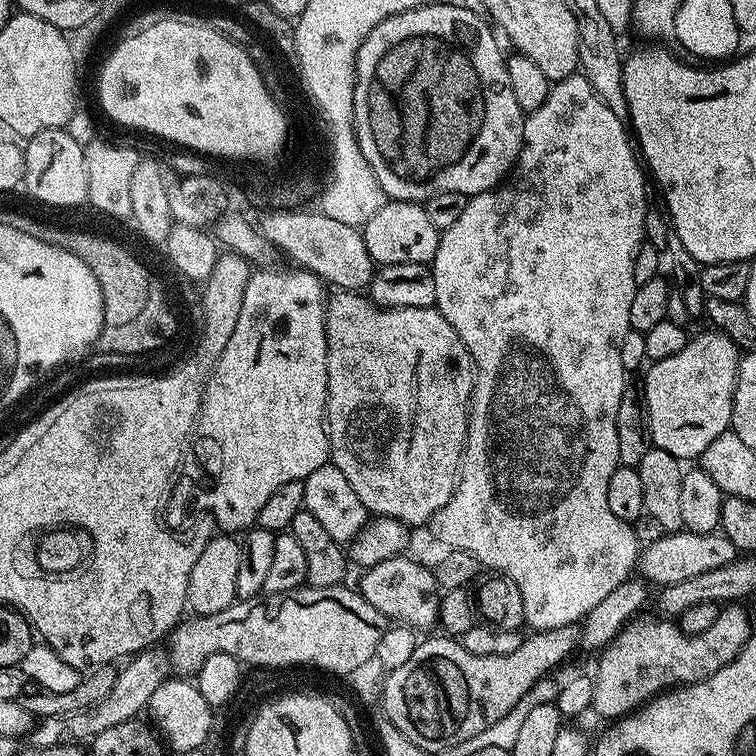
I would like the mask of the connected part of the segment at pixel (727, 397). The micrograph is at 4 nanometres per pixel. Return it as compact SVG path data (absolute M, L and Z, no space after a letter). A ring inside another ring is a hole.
M707 330L708 332L700 332L689 339L686 346L682 346L682 354L673 354L670 358L662 358L655 361L651 365L652 369L648 372L648 377L642 383L642 391L644 393L644 402L648 406L648 417L650 418L650 430L652 431L652 443L655 447L666 450L670 454L674 454L677 460L687 462L687 460L695 461L706 450L706 446L710 446L710 442L714 442L714 438L718 438L718 434L729 431L732 422L732 395L736 389L736 375L738 374L738 366L740 365L741 349L725 334L725 332L717 332L715 330Z

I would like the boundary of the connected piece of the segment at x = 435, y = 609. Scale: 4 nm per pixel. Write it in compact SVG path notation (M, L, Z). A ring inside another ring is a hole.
M406 555L395 556L386 562L378 562L378 566L363 569L364 577L360 580L358 591L361 596L374 606L389 621L413 630L428 628L437 623L440 614L440 597L436 583L435 571L426 566L412 562Z

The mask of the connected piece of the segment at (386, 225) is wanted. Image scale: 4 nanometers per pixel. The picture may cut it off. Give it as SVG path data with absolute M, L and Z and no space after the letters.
M388 200L362 226L366 250L370 250L373 265L385 264L426 264L431 265L438 250L441 229L430 222L423 203L411 200Z

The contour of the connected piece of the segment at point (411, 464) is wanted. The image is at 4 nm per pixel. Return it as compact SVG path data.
M336 290L327 297L324 310L324 325L326 326L326 346L328 347L328 407L326 409L326 427L328 430L331 463L335 464L338 470L342 470L342 474L346 474L346 482L350 482L350 487L354 490L354 494L358 494L358 498L362 498L362 502L368 508L369 513L376 516L389 516L395 520L401 520L402 523L409 526L427 525L434 513L442 510L442 506L446 506L446 502L450 502L450 498L456 489L456 482L460 471L460 459L464 453L464 443L468 440L468 414L472 406L472 391L476 389L476 363L470 354L470 350L466 350L466 346L462 342L462 338L458 338L454 326L450 326L450 322L446 322L446 318L436 307L380 308L371 298L356 290Z

